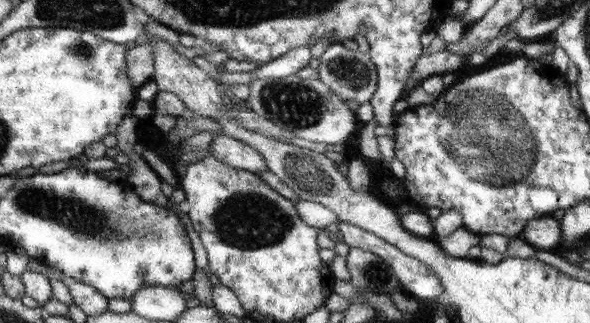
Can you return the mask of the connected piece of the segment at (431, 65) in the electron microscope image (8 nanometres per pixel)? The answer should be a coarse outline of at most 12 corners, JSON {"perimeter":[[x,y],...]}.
{"perimeter":[[424,52],[410,77],[418,83],[463,67],[467,55]]}

